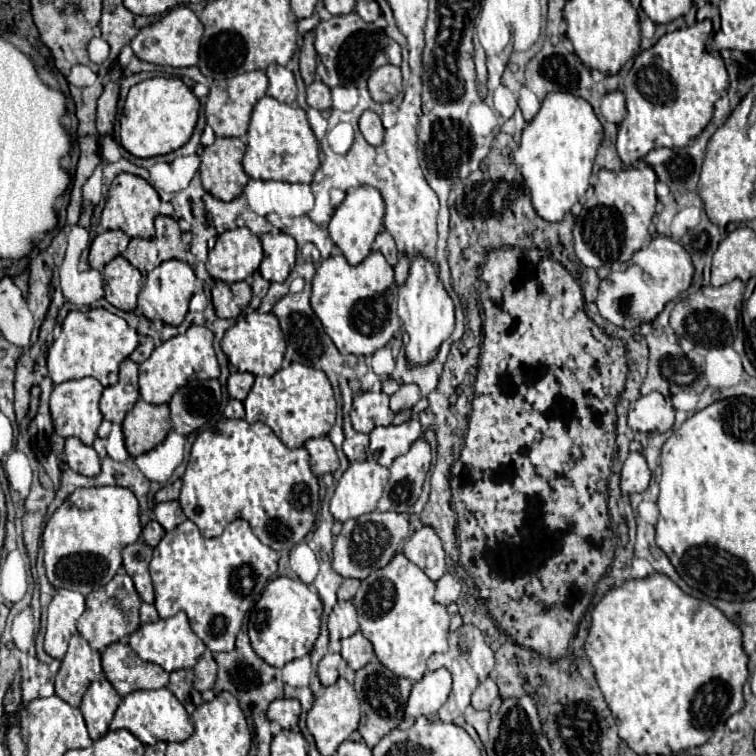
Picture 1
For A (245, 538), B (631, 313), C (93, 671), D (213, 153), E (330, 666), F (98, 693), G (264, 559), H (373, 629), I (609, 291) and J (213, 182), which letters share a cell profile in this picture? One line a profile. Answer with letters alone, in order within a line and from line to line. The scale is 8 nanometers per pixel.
A G
B I
C
D J
E
F
H

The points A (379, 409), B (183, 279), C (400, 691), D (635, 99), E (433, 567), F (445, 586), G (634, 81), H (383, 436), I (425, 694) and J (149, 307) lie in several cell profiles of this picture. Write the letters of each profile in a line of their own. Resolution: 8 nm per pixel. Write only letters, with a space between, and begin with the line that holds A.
A
B J
C
D G
E
F
H
I

